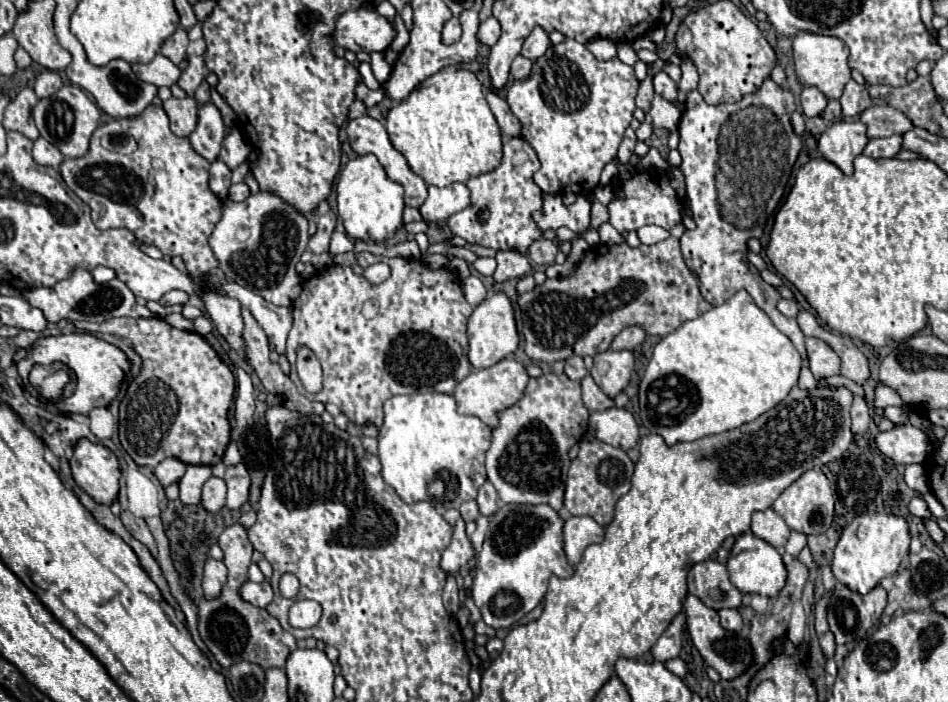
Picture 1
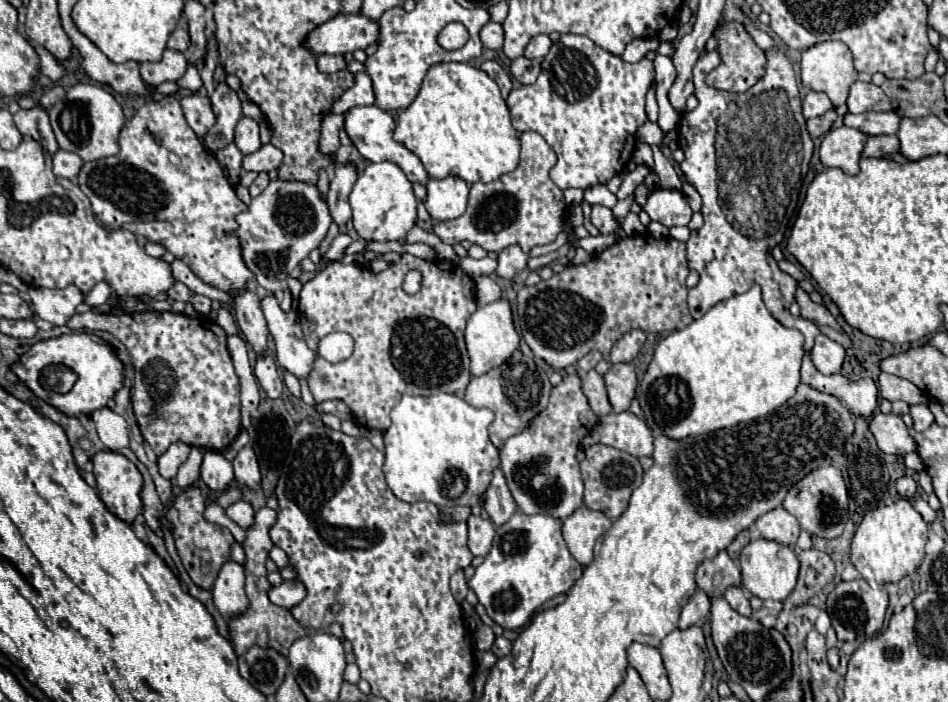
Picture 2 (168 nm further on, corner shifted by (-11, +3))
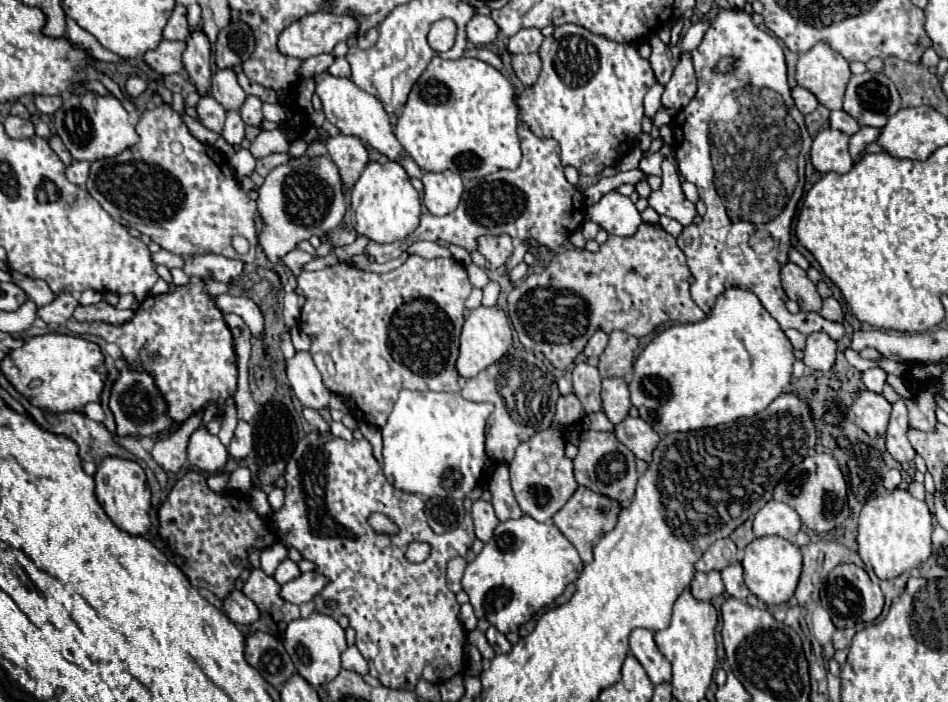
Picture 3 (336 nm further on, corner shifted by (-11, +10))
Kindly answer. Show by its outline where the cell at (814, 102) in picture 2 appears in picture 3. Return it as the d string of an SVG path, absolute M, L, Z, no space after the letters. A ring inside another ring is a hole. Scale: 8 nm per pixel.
M796 86L796 88L792 90L792 98L794 98L796 108L798 108L802 114L810 114L810 112L814 112L816 106L818 106L816 96L814 96L810 90L802 88L802 86Z

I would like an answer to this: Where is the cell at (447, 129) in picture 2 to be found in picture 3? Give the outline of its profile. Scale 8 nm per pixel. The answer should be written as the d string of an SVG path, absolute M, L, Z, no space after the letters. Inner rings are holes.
M436 56L412 86L408 102L404 104L404 110L398 116L394 136L398 138L402 148L414 158L414 162L426 172L452 170L460 174L464 180L470 180L484 178L492 172L498 172L500 168L514 170L518 168L522 158L520 140L516 134L518 108L514 98L516 98L514 86L494 66L478 58L442 60L440 56Z

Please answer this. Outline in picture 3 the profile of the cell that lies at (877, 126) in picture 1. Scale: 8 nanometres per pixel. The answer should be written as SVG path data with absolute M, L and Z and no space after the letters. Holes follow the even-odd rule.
M836 110L836 112L830 112L830 126L832 128L836 128L836 130L840 130L840 132L844 132L844 134L854 134L854 132L858 132L858 122L852 118L852 116L848 116L844 110Z

